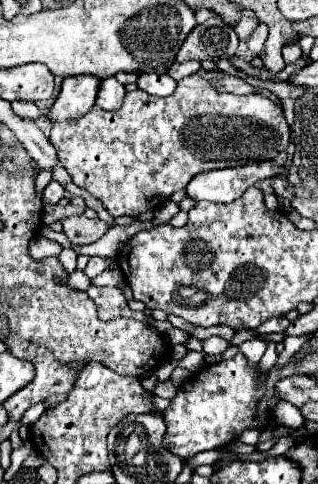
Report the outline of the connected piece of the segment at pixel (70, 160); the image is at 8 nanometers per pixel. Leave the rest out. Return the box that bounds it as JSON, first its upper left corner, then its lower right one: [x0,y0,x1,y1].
[50,75,290,217]

